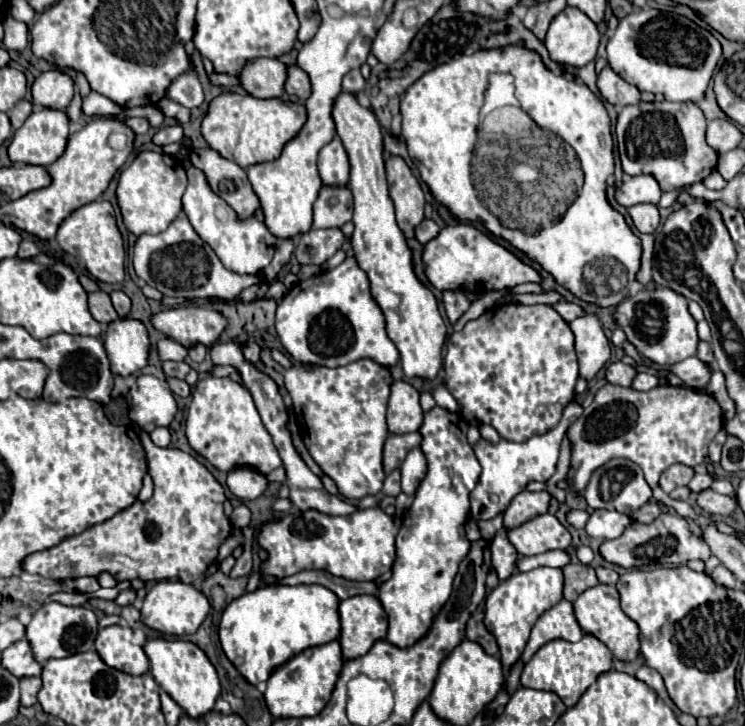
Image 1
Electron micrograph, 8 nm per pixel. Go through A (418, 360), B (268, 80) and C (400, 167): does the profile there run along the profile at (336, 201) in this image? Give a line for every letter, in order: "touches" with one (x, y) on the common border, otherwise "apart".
A: touches (353, 202)
B: apart
C: apart

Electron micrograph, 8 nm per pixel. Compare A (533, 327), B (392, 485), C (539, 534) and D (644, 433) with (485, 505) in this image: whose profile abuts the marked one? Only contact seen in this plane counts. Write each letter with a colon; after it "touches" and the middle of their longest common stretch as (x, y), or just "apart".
A: touches (541, 434)
B: apart
C: apart
D: touches (572, 422)

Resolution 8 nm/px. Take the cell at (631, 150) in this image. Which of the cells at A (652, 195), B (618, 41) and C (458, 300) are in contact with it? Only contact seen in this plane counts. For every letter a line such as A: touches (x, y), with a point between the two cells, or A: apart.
A: touches (650, 175)
B: touches (681, 101)
C: apart

